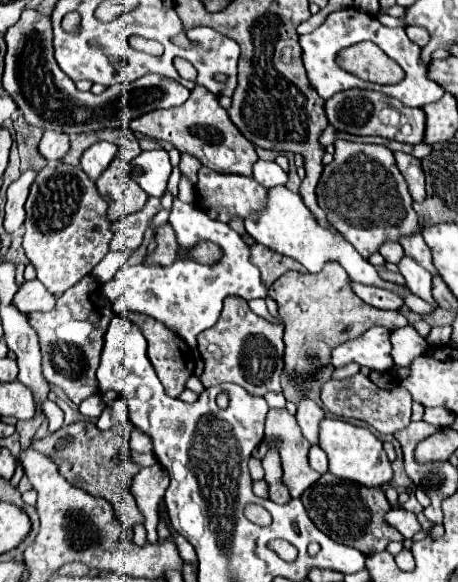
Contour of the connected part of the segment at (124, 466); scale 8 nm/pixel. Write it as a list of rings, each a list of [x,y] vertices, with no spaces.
[[[79,421],[79,423],[63,425],[59,431],[49,433],[43,439],[33,439],[31,447],[41,451],[43,455],[51,457],[57,463],[59,473],[71,485],[75,485],[79,489],[85,489],[93,497],[107,499],[115,507],[115,513],[117,513],[119,521],[133,527],[137,523],[143,523],[145,517],[135,507],[135,499],[133,499],[131,489],[129,489],[131,481],[133,481],[133,475],[139,469],[121,459],[121,453],[129,445],[129,439],[131,439],[131,429],[129,427],[115,425],[111,431],[101,431],[89,421]]]

